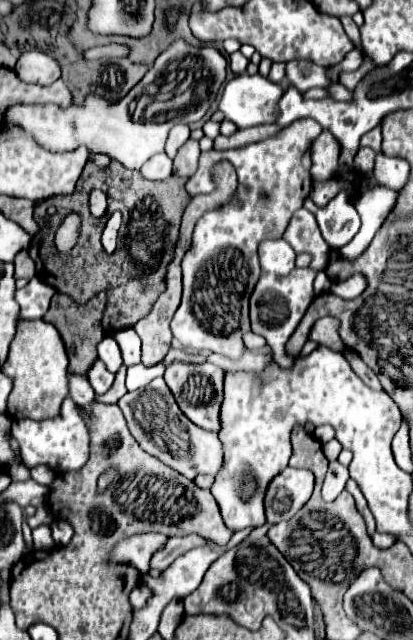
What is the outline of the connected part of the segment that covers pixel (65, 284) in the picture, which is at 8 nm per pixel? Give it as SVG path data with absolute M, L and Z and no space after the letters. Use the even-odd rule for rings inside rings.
M111 160L105 168L89 162L85 166L81 182L77 182L75 194L57 196L55 200L59 208L65 204L67 210L77 210L83 214L83 230L79 244L71 252L61 254L53 244L53 232L41 230L41 234L33 238L29 246L29 254L37 266L37 278L53 286L57 292L69 294L77 304L87 304L95 296L95 292L107 290L111 302L103 314L103 330L107 336L113 336L115 332L129 328L129 324L145 318L161 292L165 292L167 266L173 260L173 250L179 238L181 214L191 198L185 190L185 182L185 178L177 176L171 176L163 182L151 182L143 178L137 170L127 170L117 160ZM93 188L101 188L109 198L105 218L91 216L87 208L87 198ZM115 210L123 212L123 226L119 232L117 250L113 254L105 254L99 236L105 228L109 214ZM135 268L139 268L139 274L135 274L133 278L129 274L133 274Z

